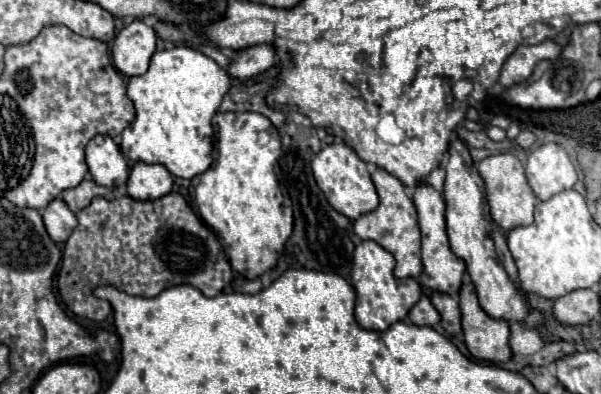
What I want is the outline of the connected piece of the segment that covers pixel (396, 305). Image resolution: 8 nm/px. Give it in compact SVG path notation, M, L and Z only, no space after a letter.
M366 240L360 246L356 246L354 264L352 264L352 286L354 286L356 296L358 296L356 298L356 320L366 330L388 330L394 322L404 320L408 316L408 312L412 310L412 306L420 300L420 294L422 294L420 284L414 278L402 278L400 280L392 274L392 270L394 270L394 256L388 250L384 250L380 244Z

